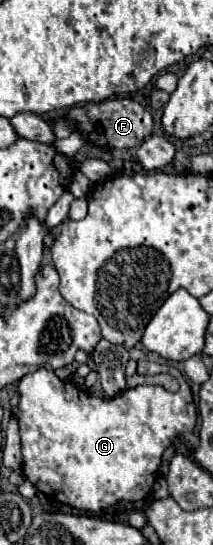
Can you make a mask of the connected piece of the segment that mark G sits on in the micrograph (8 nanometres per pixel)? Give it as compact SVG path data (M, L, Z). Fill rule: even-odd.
M138 361L138 373L144 375L170 373L172 377L178 379L180 389L176 393L170 393L158 385L138 385L134 389L126 389L124 393L112 399L100 399L100 397L88 397L72 381L60 381L54 375L54 371L44 367L20 379L18 417L24 445L22 471L26 479L36 485L36 489L40 489L48 497L54 497L60 503L66 503L82 511L100 511L122 499L142 501L144 497L150 495L156 477L154 471L158 471L164 449L172 445L176 435L194 429L197 406L192 401L190 385L184 381L184 375L176 367L152 361Z

